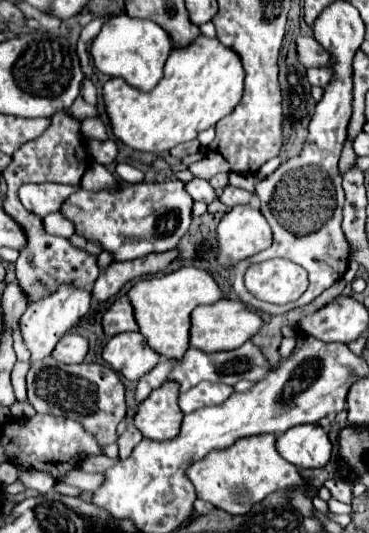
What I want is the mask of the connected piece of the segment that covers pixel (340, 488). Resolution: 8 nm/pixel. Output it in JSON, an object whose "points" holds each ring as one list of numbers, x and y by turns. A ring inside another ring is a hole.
{"points":[[329,479,329,481,325,481,325,487,331,491,333,499,337,499,337,501,341,501,341,503,351,503,353,493,347,481]]}

